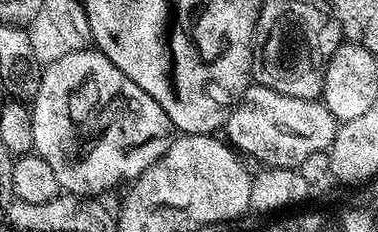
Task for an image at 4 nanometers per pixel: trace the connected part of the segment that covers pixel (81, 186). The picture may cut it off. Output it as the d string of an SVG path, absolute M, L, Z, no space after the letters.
M87 47L63 54L43 71L34 93L34 105L30 109L33 152L52 167L59 190L80 197L94 197L121 181L133 182L144 170L152 167L152 163L160 160L170 146L172 126L160 103L136 87L136 83L132 83L132 79L128 79L128 75L124 75L124 71L120 71L120 67L112 64L97 48Z

